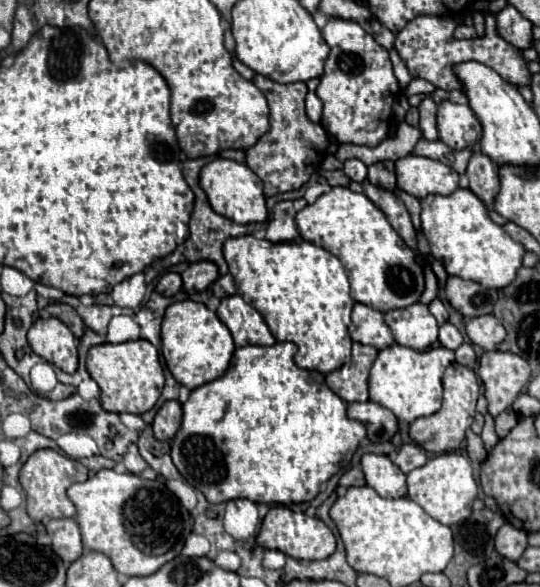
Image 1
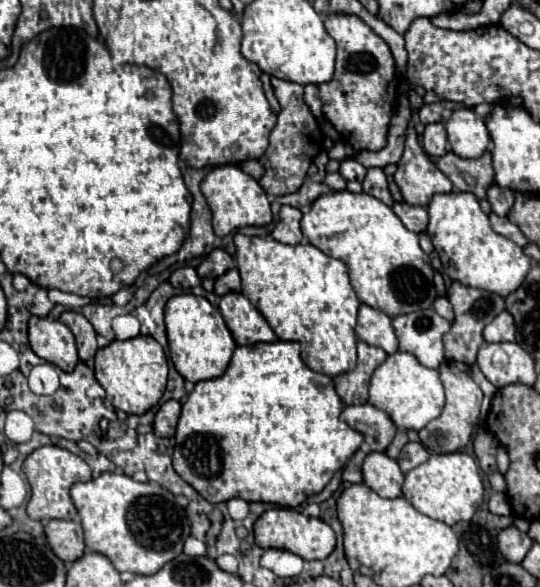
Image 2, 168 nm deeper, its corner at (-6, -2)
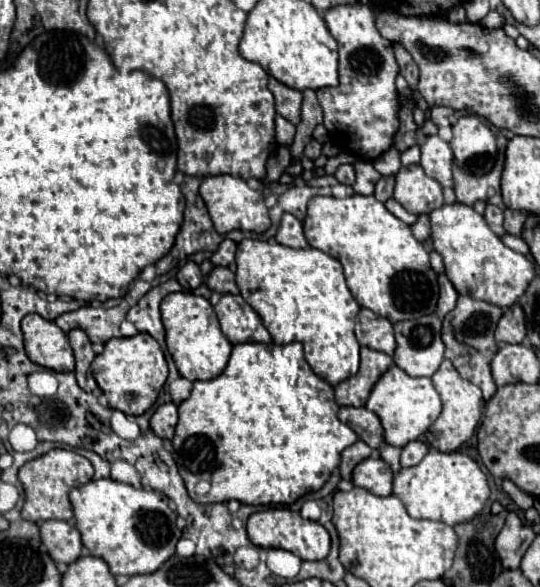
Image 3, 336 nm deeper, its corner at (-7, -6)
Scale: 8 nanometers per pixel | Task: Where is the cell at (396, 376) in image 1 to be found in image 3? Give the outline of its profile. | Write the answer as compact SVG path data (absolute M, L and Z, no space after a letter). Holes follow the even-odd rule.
M392 365L374 385L366 409L376 413L384 427L384 441L394 447L404 447L406 443L418 439L440 415L442 401L428 377L408 377L402 369Z

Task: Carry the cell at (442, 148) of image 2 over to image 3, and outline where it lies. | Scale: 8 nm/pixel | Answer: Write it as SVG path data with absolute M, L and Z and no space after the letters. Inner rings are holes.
M432 135L432 137L426 137L426 141L420 145L420 151L422 151L420 165L426 171L426 175L436 179L444 189L446 187L452 189L454 187L452 183L454 157L452 157L450 145L442 141L438 135Z

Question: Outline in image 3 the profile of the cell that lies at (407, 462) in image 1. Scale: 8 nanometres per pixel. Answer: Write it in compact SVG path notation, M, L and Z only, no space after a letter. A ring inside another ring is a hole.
M410 441L404 449L402 449L402 467L412 467L416 463L420 463L420 459L428 453L428 445L424 441Z

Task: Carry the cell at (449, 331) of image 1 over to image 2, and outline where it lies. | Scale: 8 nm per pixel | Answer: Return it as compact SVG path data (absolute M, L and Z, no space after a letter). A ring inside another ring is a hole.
M439 297L439 299L435 301L435 311L451 323L451 319L453 319L453 311L451 311L451 303L449 303L447 297Z

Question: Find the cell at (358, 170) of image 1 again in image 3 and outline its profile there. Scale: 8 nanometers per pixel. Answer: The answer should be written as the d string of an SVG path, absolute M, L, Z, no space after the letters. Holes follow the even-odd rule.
M340 165L338 171L334 173L334 177L336 177L342 185L354 185L354 179L356 179L354 167L352 167L352 165Z

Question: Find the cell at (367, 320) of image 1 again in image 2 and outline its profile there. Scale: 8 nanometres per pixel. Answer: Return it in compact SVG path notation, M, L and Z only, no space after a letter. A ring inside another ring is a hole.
M367 305L359 307L359 319L357 319L355 333L367 345L381 347L387 353L395 353L399 347L391 319L383 311L377 311Z

